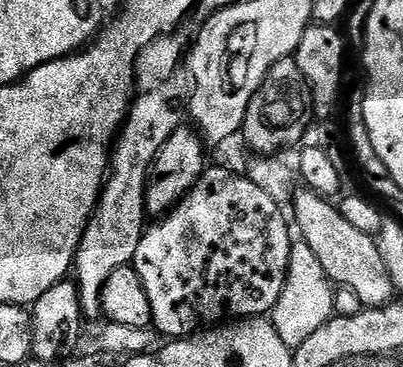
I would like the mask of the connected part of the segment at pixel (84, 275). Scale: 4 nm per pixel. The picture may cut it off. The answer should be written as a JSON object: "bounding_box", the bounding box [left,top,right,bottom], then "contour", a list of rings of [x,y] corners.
{"bounding_box":[75,37,183,320],"contour":[[[162,37],[157,39],[150,47],[145,48],[139,60],[139,83],[146,87],[146,91],[136,96],[133,106],[129,108],[129,115],[125,118],[125,126],[121,128],[112,148],[109,161],[109,174],[101,188],[101,196],[97,207],[93,210],[89,223],[85,226],[85,232],[81,238],[81,244],[77,250],[75,260],[75,282],[81,298],[81,313],[86,320],[102,318],[101,294],[103,285],[107,285],[107,277],[115,273],[115,269],[128,267],[135,257],[135,249],[139,249],[139,241],[147,226],[147,212],[145,210],[145,186],[149,180],[149,171],[153,168],[155,157],[159,149],[163,149],[163,141],[175,133],[175,129],[182,126],[181,111],[183,115],[183,103],[177,100],[177,95],[169,91],[169,82],[177,71],[177,66],[183,63],[183,51],[181,55],[181,43],[177,37]]]}

